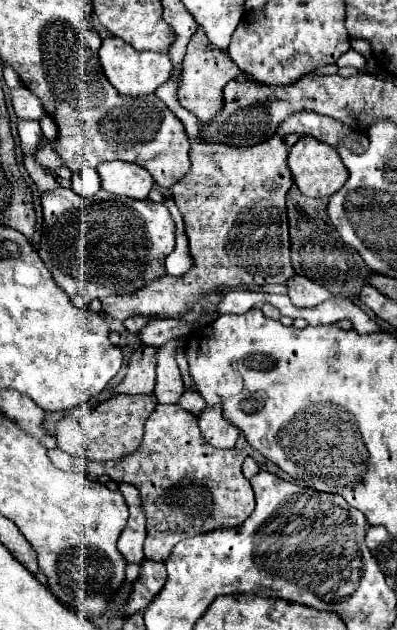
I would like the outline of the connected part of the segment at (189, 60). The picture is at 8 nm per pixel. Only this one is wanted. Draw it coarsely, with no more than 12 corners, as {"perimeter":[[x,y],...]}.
{"perimeter":[[192,36],[180,106],[200,122],[220,112],[222,88],[240,72],[224,50]]}

